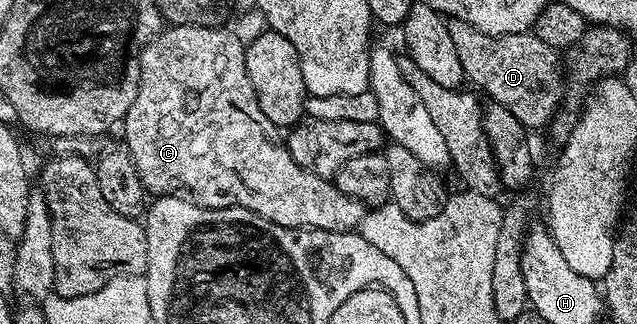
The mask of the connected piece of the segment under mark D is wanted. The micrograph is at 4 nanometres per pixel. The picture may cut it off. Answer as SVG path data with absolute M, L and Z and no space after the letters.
M459 19L449 20L448 33L460 56L463 76L469 82L471 79L479 92L487 91L494 98L491 100L508 109L522 127L549 128L564 98L564 67L559 52L552 45L544 45L544 41L530 31L515 35L480 33L480 29Z

